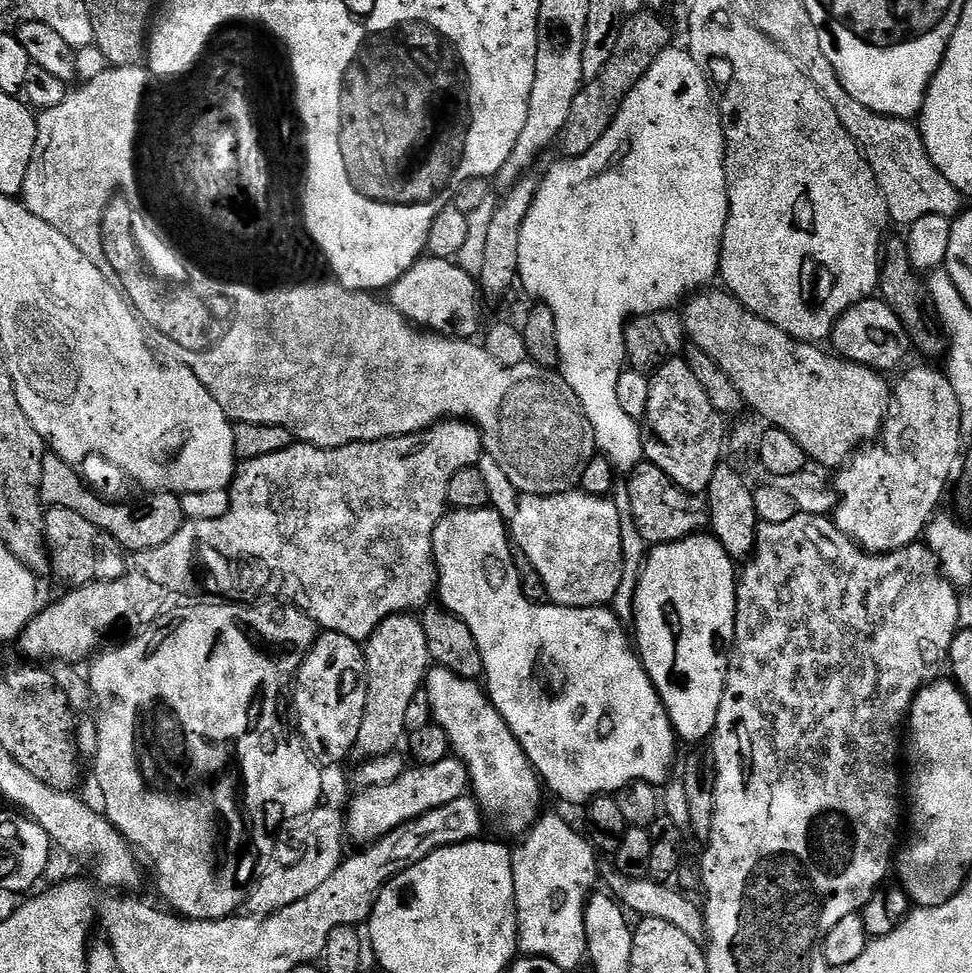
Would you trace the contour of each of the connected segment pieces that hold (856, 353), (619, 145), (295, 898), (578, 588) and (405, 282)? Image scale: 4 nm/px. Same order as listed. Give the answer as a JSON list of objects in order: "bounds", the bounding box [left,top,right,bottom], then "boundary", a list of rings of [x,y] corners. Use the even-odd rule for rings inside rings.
[{"bounds":[830,298,910,374],"boundary":[[[869,298],[858,302],[836,321],[830,337],[831,343],[836,343],[835,351],[843,359],[867,368],[875,368],[881,374],[888,374],[891,368],[896,368],[910,353],[908,332],[898,322],[898,314],[889,304],[880,298]]]},{"bounds":[518,46,728,474],"boundary":[[[669,46],[657,60],[652,63],[646,70],[646,74],[641,80],[639,80],[635,86],[630,90],[628,97],[622,102],[622,106],[618,110],[618,114],[614,118],[614,122],[606,130],[606,134],[602,134],[602,138],[598,138],[598,142],[590,150],[586,150],[586,154],[581,156],[573,156],[571,158],[561,159],[561,164],[556,164],[548,173],[544,176],[543,180],[539,183],[536,191],[535,202],[532,203],[530,210],[526,216],[526,222],[522,226],[522,238],[518,240],[518,280],[530,295],[536,296],[535,298],[539,303],[550,306],[550,310],[554,310],[554,318],[556,319],[556,325],[558,326],[558,350],[560,351],[560,362],[558,365],[558,371],[561,376],[564,377],[564,381],[570,386],[570,390],[574,390],[574,394],[578,398],[580,403],[580,409],[584,411],[584,417],[588,419],[588,426],[590,429],[590,435],[596,440],[596,447],[599,455],[604,455],[603,459],[607,461],[609,465],[617,473],[625,472],[625,474],[631,474],[636,471],[636,468],[644,460],[644,437],[642,435],[641,425],[634,418],[630,418],[630,414],[625,414],[622,410],[621,404],[618,402],[618,378],[620,373],[625,371],[626,361],[628,355],[626,354],[626,346],[624,345],[624,325],[632,319],[633,316],[652,316],[657,314],[656,312],[664,312],[667,308],[672,308],[676,303],[679,305],[685,298],[691,297],[697,290],[703,289],[713,279],[717,279],[720,271],[720,251],[722,250],[722,238],[724,237],[724,231],[726,230],[726,222],[728,221],[728,183],[726,182],[726,170],[724,169],[724,128],[720,125],[720,109],[714,103],[714,97],[710,91],[710,85],[708,83],[707,76],[698,66],[698,62],[694,62],[694,58],[683,47],[676,48],[677,46]],[[612,160],[629,160],[636,168],[641,168],[644,171],[644,176],[612,176]],[[675,164],[692,164],[685,170],[684,176],[668,176],[668,171],[671,170]]]},{"bounds":[246,806,346,916],"boundary":[[[318,806],[312,812],[292,820],[290,831],[292,831],[292,844],[296,847],[296,857],[293,858],[289,868],[273,867],[256,880],[256,888],[250,894],[246,905],[251,915],[269,916],[278,910],[294,906],[294,902],[302,902],[306,894],[314,894],[314,890],[318,890],[318,886],[322,886],[322,882],[326,882],[326,878],[330,878],[330,874],[334,874],[334,870],[338,870],[338,866],[346,859],[345,813],[324,807]]]},{"bounds":[510,490,624,608],"boundary":[[[581,490],[560,492],[556,496],[521,495],[516,501],[516,513],[510,518],[510,536],[518,549],[519,555],[528,559],[528,564],[540,575],[544,588],[548,591],[547,599],[563,608],[599,608],[613,603],[618,594],[618,586],[624,584],[624,555],[622,554],[622,526],[620,525],[620,508],[615,499],[608,496],[592,496]]]},{"bounds":[390,258,481,338],"boundary":[[[421,258],[390,289],[390,303],[408,321],[432,334],[449,338],[472,338],[480,328],[481,289],[477,281],[456,262]]]}]

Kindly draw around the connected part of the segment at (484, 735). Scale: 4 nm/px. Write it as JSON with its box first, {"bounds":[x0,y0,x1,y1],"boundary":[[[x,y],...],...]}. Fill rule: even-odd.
{"bounds":[424,666,544,836],"boundary":[[[436,666],[429,669],[428,675],[425,677],[424,693],[429,700],[433,721],[446,730],[452,752],[467,766],[468,779],[475,799],[489,813],[491,813],[490,811],[501,812],[500,820],[508,833],[518,834],[518,836],[525,835],[541,817],[544,786],[536,769],[528,761],[528,756],[522,750],[522,746],[514,738],[510,726],[500,717],[498,710],[489,700],[485,689],[475,681],[464,680],[461,676],[453,674],[452,671]]]}

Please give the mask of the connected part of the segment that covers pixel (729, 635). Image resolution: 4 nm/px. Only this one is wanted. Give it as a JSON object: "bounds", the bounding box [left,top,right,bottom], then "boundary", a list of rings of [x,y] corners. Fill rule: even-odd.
{"bounds":[632,534,738,744],"boundary":[[[697,534],[687,536],[684,540],[675,540],[669,544],[657,544],[647,553],[640,580],[636,583],[636,597],[632,603],[634,613],[634,625],[636,624],[636,636],[634,632],[634,647],[644,663],[648,677],[652,679],[652,685],[660,695],[668,710],[668,717],[672,719],[672,726],[676,730],[677,737],[688,744],[696,744],[699,740],[707,741],[716,731],[716,719],[718,718],[718,706],[722,702],[724,682],[728,670],[728,658],[732,643],[736,640],[736,585],[738,583],[738,568],[732,559],[726,554],[726,550],[712,534]]]}

